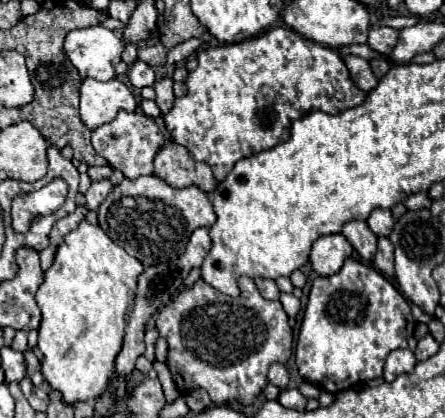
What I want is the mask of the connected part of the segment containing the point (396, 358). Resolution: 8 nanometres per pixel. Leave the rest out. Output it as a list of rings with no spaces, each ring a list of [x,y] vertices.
[[[405,348],[405,350],[393,350],[393,352],[389,352],[389,356],[385,358],[385,372],[383,372],[383,378],[387,380],[387,382],[393,382],[399,374],[407,374],[407,372],[411,372],[413,368],[415,368],[415,364],[417,364],[417,360],[415,360],[415,356],[413,356],[413,352],[409,350],[409,348]]]

